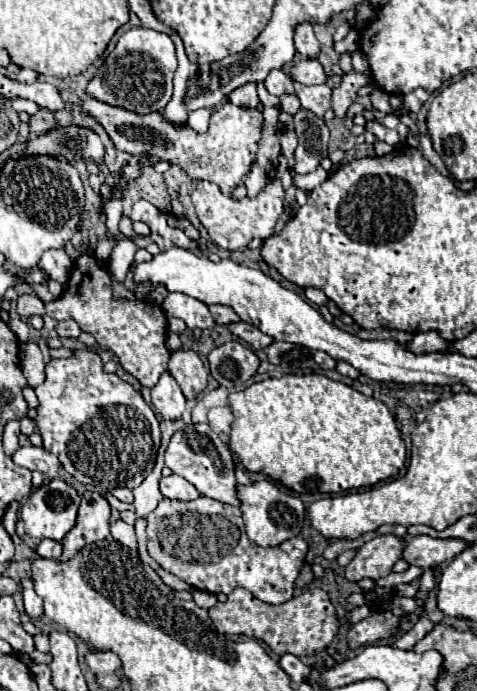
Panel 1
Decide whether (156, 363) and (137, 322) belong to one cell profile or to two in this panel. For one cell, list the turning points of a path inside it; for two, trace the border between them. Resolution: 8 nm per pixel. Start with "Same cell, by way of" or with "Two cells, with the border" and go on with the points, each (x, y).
Same cell, by way of (137, 341)

